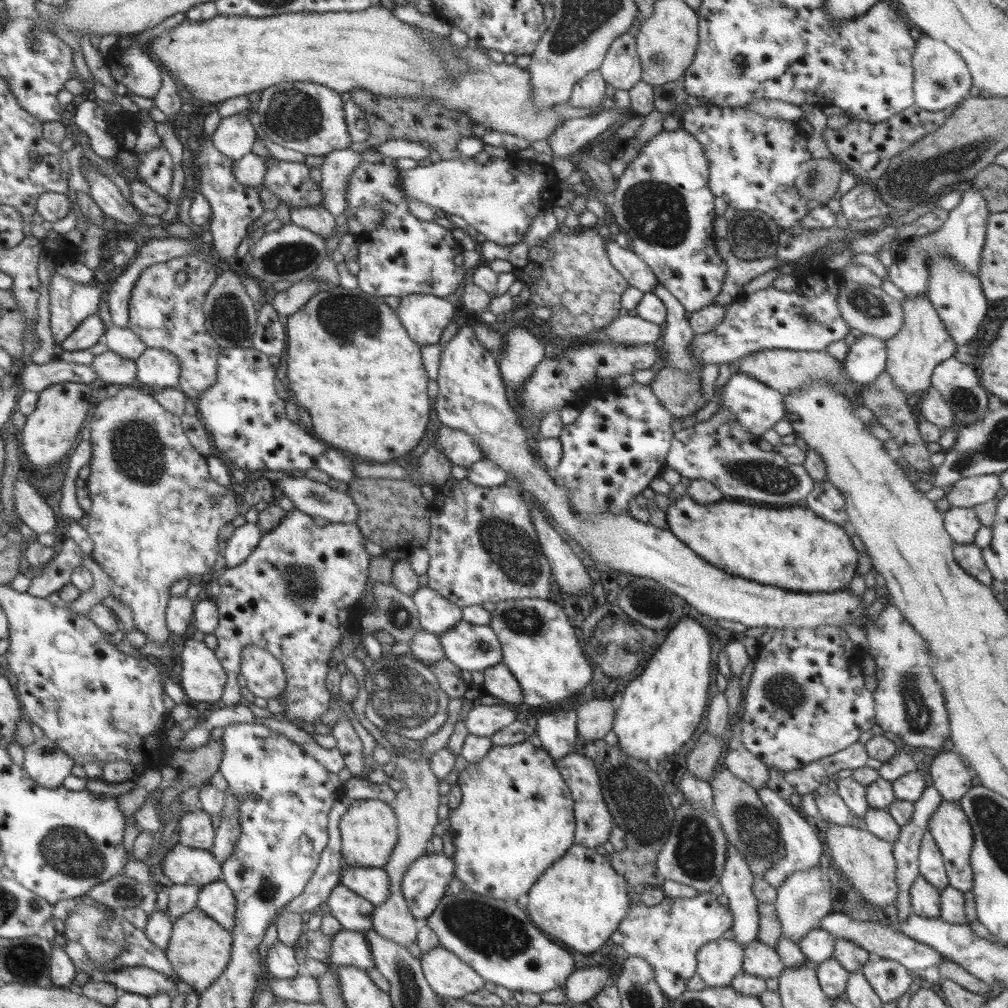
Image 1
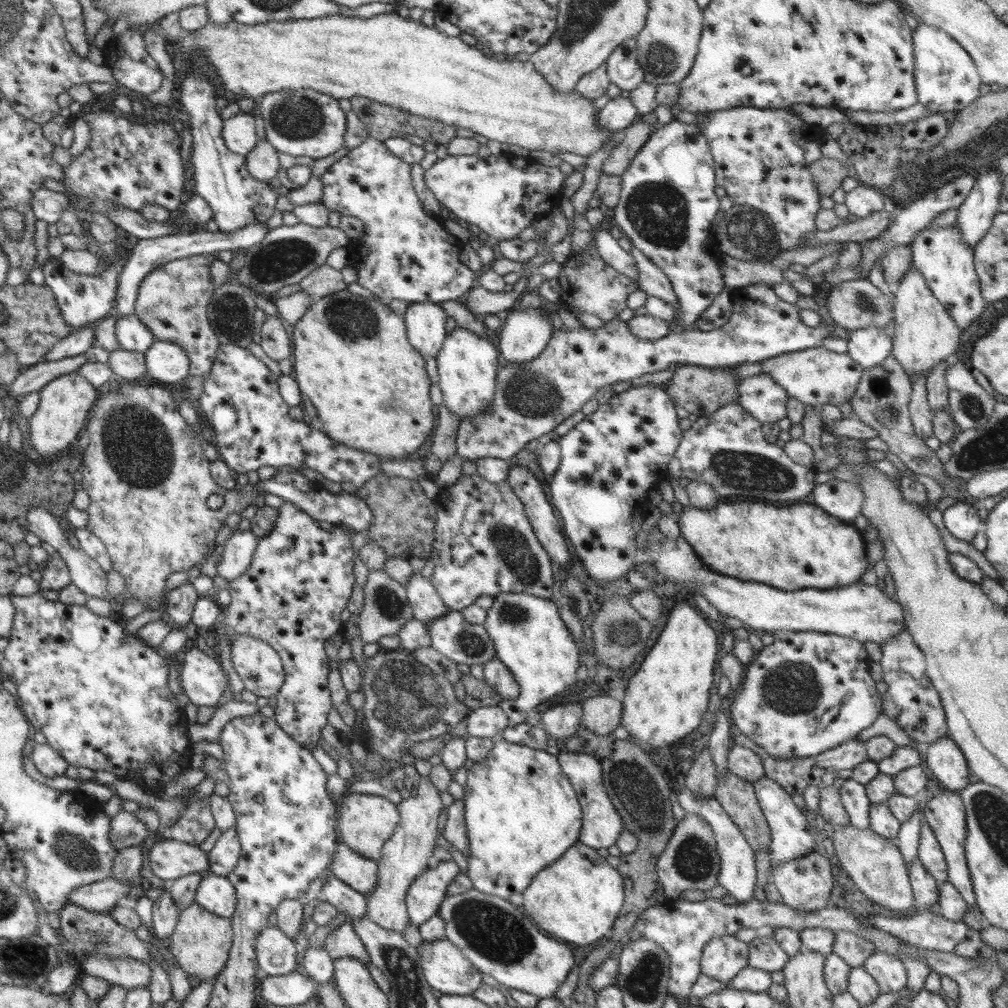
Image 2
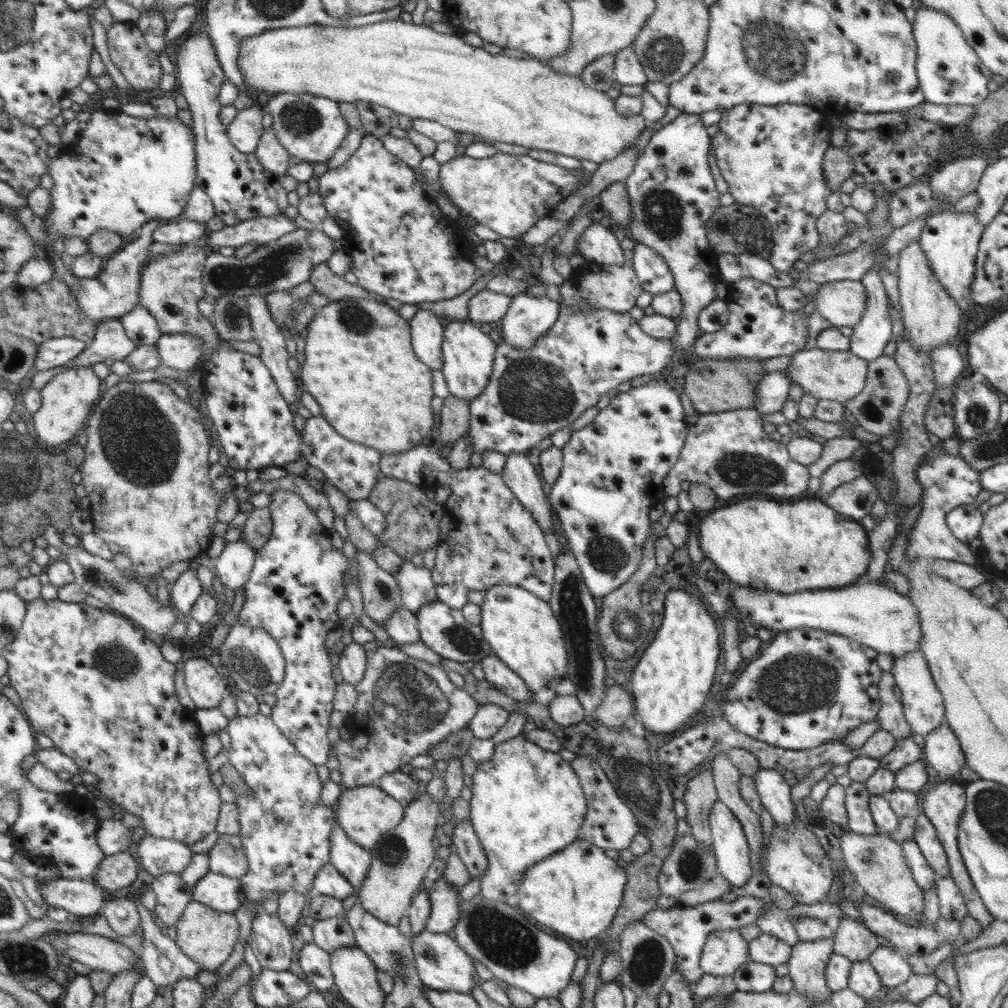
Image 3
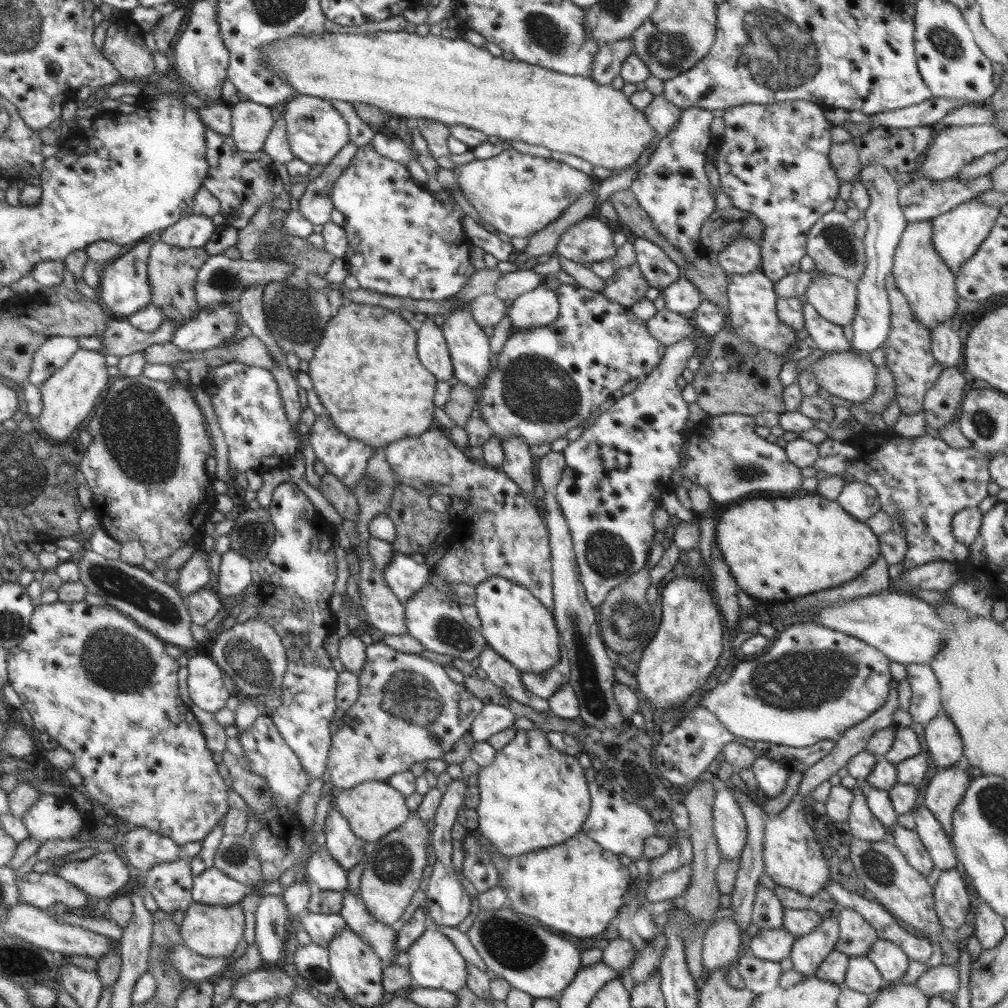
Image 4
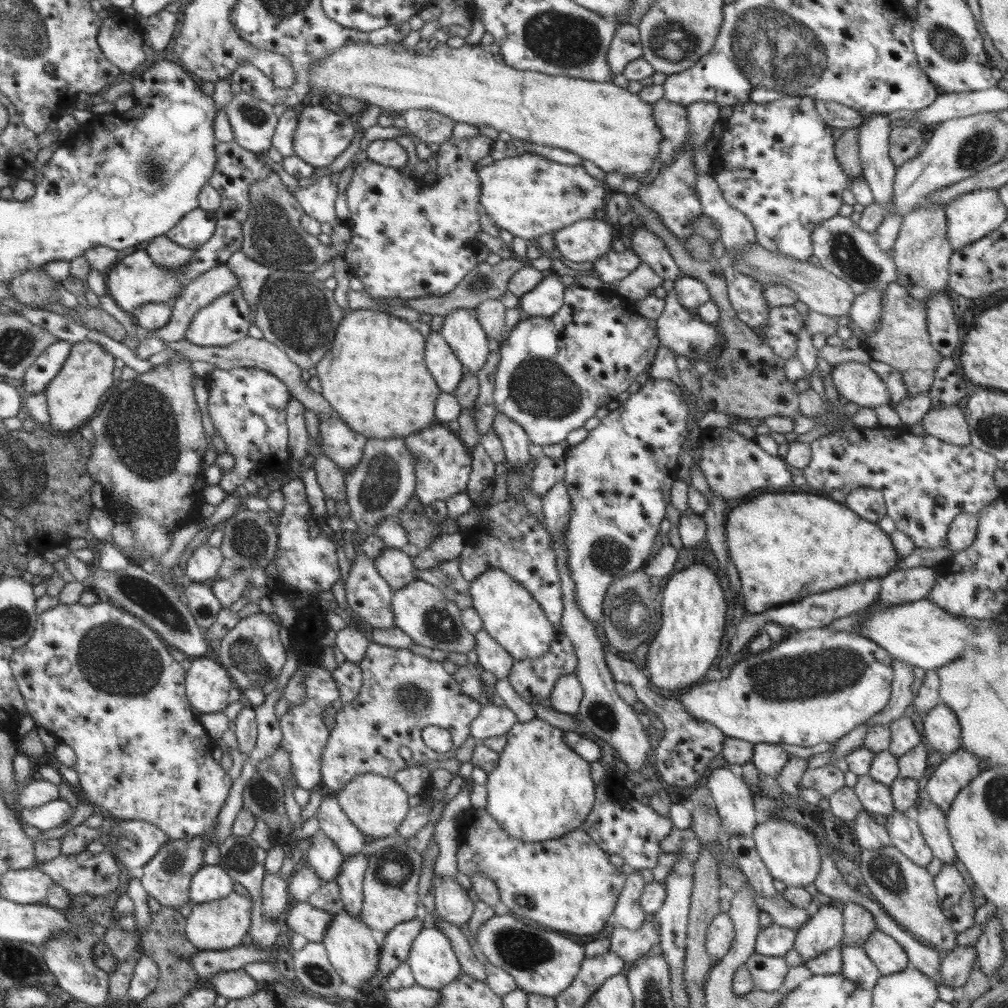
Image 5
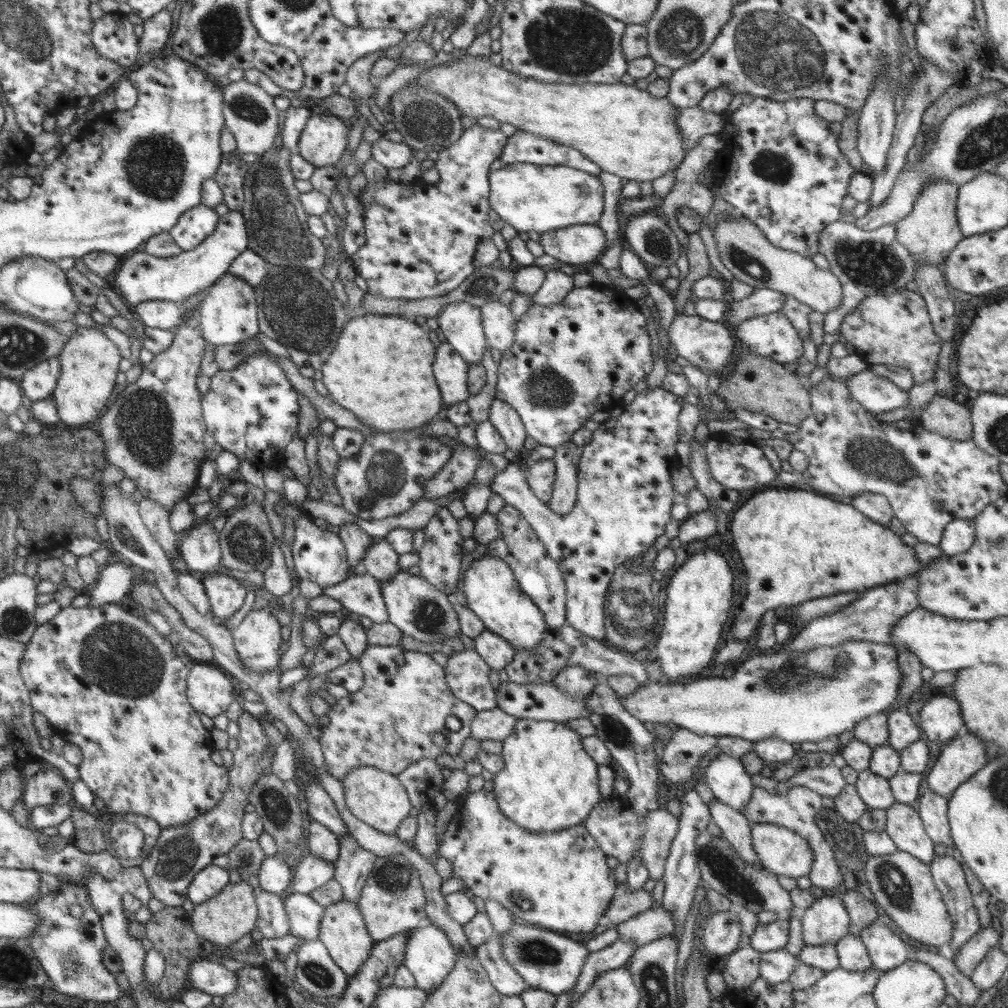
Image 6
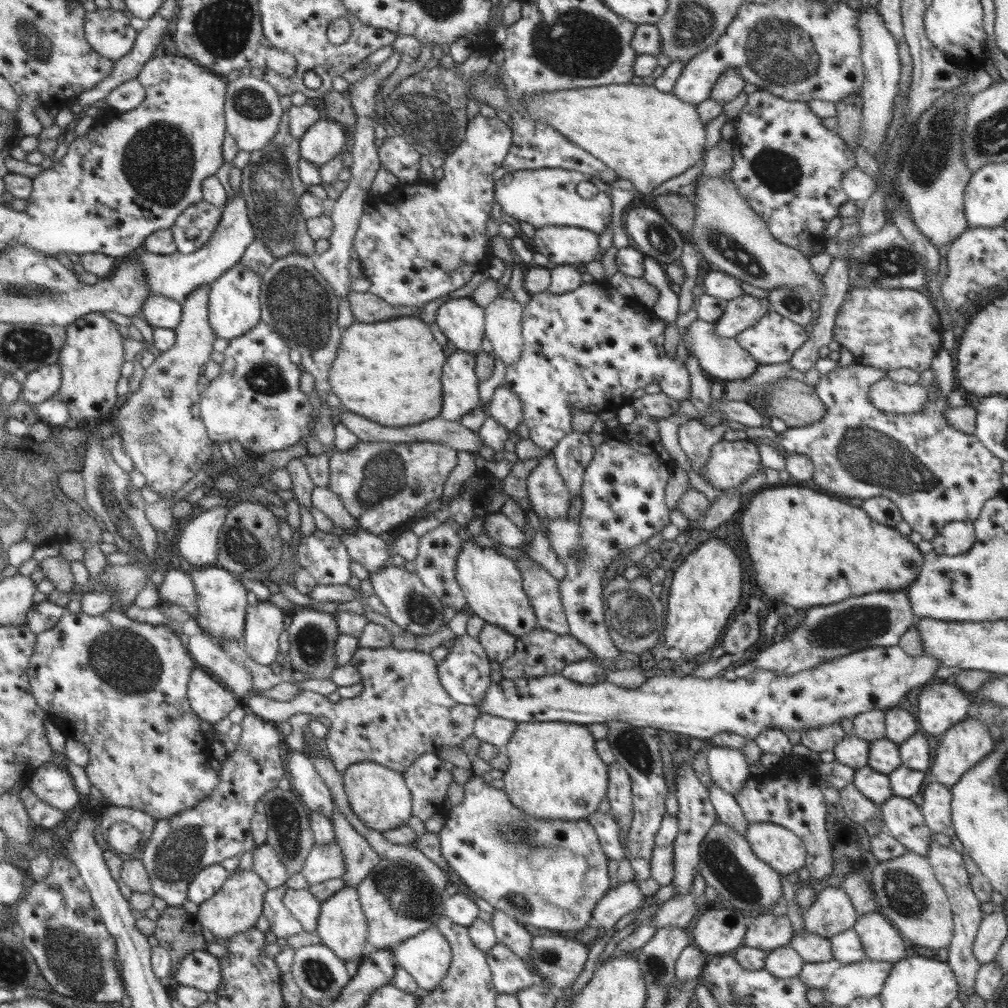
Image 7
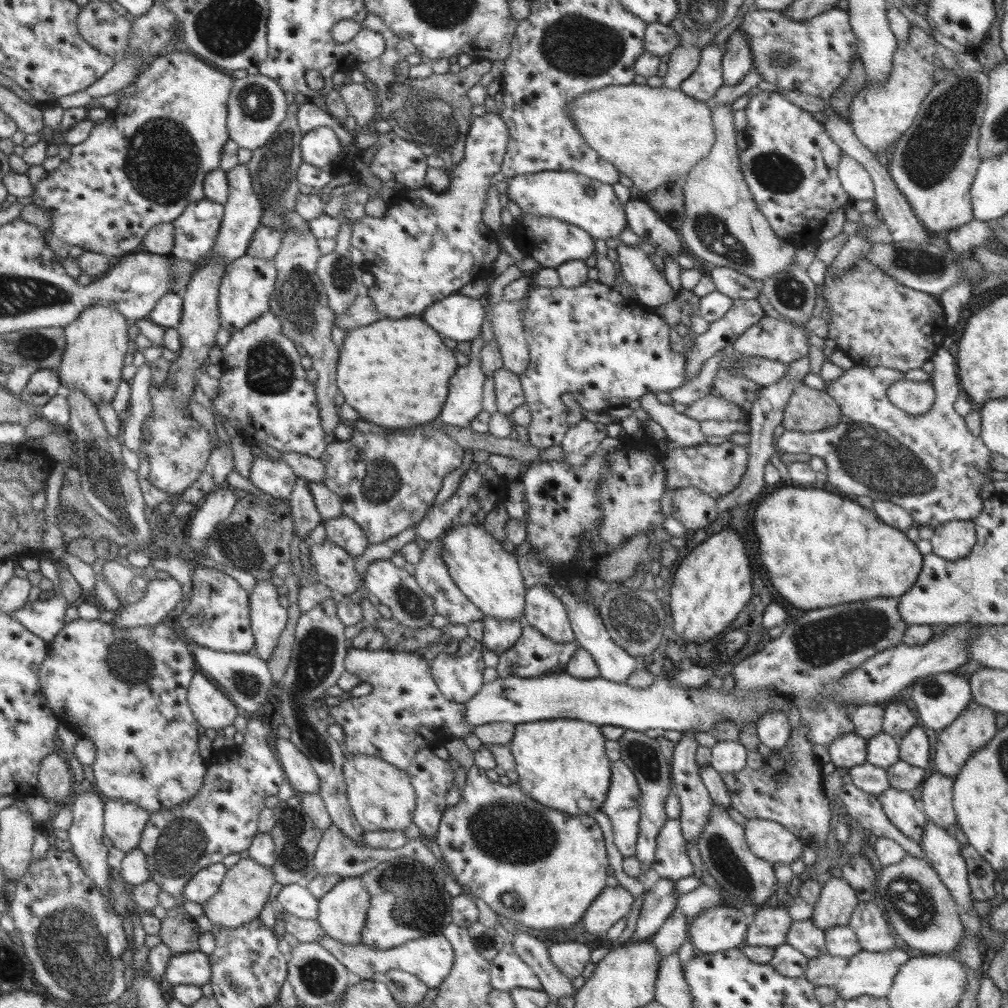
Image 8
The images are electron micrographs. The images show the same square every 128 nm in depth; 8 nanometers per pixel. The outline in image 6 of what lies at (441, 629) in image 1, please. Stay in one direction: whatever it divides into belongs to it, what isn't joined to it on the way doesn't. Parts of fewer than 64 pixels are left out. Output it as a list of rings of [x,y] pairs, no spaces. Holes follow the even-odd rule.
[[[382,538],[370,543],[364,558],[361,558],[361,564],[364,564],[367,574],[382,582],[390,580],[391,576],[401,570],[399,556],[400,554],[394,552],[392,546]]]

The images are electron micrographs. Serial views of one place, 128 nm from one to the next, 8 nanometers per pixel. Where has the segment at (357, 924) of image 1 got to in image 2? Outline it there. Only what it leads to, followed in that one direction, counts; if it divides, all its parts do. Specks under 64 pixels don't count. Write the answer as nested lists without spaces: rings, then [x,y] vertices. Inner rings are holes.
[[[328,876],[321,888],[324,900],[344,912],[348,922],[367,916],[367,898],[336,876]]]

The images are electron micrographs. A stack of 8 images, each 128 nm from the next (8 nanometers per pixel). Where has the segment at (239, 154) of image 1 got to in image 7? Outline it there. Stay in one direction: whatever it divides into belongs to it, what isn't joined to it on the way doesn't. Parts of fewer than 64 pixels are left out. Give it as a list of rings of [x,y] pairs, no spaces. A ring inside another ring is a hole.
[[[253,74],[240,75],[238,79],[226,85],[225,96],[225,129],[234,138],[239,150],[252,153],[262,150],[278,132],[281,117],[284,112],[279,102],[279,94],[265,80]]]

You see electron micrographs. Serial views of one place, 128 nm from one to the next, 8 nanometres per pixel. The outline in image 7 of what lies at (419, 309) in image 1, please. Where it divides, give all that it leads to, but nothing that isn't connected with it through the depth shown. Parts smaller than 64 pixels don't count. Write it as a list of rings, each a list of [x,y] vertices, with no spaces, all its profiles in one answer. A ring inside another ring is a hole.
[[[458,349],[449,355],[442,367],[443,403],[439,416],[458,421],[479,406],[479,382],[475,373],[475,356]]]

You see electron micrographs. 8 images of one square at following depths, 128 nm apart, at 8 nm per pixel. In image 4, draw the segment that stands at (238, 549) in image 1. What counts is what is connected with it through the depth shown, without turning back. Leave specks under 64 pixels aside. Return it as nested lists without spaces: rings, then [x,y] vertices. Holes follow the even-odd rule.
[[[229,549],[221,555],[218,587],[215,590],[223,602],[232,600],[236,595],[245,595],[248,585],[252,585],[250,560]]]

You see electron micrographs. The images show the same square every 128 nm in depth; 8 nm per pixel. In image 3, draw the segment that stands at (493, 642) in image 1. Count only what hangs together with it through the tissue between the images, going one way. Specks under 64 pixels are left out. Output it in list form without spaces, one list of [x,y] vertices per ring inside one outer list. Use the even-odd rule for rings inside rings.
[[[436,600],[436,602],[424,604],[415,616],[418,620],[420,641],[442,659],[454,660],[458,663],[479,663],[488,656],[494,656],[492,648],[484,640],[481,628],[469,624],[463,618],[462,612],[450,608],[444,602]]]

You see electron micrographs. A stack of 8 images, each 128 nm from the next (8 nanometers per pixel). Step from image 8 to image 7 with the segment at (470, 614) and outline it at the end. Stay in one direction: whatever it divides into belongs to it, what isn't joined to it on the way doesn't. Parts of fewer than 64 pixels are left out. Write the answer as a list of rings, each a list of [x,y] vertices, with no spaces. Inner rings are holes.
[[[451,518],[440,524],[436,529],[429,531],[419,538],[419,547],[416,563],[416,574],[426,588],[442,601],[444,607],[454,607],[456,611],[464,611],[468,607],[466,598],[456,581],[456,557],[462,548],[463,542],[468,539],[468,534],[464,526],[460,526]]]

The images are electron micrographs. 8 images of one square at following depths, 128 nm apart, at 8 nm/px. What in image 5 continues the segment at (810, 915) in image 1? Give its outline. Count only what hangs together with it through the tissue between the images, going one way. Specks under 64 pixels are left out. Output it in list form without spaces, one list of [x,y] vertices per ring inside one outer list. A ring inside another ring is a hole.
[[[893,660],[893,681],[891,682],[891,695],[886,706],[877,712],[866,723],[858,726],[854,731],[848,732],[844,737],[837,740],[837,747],[828,765],[834,765],[834,761],[844,758],[851,750],[860,748],[870,726],[878,724],[889,725],[904,716],[905,710],[915,699],[910,686],[914,684],[913,667],[902,660]],[[768,819],[755,826],[752,838],[765,868],[774,879],[783,881],[787,886],[804,887],[812,884],[820,873],[822,851],[814,834],[805,826],[786,819]]]

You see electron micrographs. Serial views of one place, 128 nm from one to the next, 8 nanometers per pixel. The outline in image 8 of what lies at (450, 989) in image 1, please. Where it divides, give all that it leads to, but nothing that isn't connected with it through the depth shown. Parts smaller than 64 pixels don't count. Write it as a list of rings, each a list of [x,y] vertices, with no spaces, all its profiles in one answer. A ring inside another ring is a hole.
[[[441,932],[427,934],[384,951],[370,948],[362,942],[353,945],[342,944],[342,941],[334,940],[328,935],[321,936],[316,943],[335,956],[355,980],[377,979],[390,969],[398,969],[417,976],[428,988],[438,988],[450,974],[455,959],[450,941]]]

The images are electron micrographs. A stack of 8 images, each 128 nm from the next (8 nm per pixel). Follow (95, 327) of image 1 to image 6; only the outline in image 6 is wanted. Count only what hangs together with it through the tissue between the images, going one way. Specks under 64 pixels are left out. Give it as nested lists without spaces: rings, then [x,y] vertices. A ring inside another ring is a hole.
[[[58,356],[47,358],[27,370],[18,381],[21,392],[26,398],[36,402],[49,398],[56,389],[56,382],[61,373]]]

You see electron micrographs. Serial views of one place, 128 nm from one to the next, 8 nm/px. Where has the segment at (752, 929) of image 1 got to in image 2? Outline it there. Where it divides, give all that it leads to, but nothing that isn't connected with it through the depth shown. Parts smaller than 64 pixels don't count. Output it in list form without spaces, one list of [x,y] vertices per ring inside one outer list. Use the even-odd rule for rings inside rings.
[[[687,788],[682,789],[674,798],[684,808],[687,814],[693,814],[704,818],[711,826],[717,851],[720,857],[721,866],[717,879],[721,886],[728,890],[728,894],[738,900],[738,903],[745,903],[754,899],[754,886],[758,882],[756,871],[755,854],[753,848],[748,844],[743,832],[734,824],[723,806],[713,797],[700,798],[694,801],[693,792]]]

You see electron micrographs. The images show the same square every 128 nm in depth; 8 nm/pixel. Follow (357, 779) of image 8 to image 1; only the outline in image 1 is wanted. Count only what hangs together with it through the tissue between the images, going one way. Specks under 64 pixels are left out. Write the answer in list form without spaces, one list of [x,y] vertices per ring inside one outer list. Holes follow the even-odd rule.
[[[376,799],[352,800],[352,804],[341,816],[341,853],[346,867],[350,868],[384,868],[390,853],[398,840],[397,816],[392,805]]]

